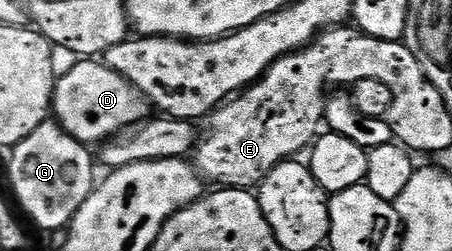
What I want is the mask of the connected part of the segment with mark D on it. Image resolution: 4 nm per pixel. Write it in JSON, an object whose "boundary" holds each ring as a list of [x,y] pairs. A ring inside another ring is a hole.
{"boundary":[[[97,58],[78,59],[75,70],[63,74],[53,86],[51,112],[56,123],[60,124],[63,130],[67,130],[67,134],[71,134],[78,142],[86,146],[100,145],[119,130],[146,119],[145,108],[147,109],[147,101],[141,91],[131,82],[127,82],[127,78],[123,78],[123,74],[115,74],[115,70],[111,70]]]}

